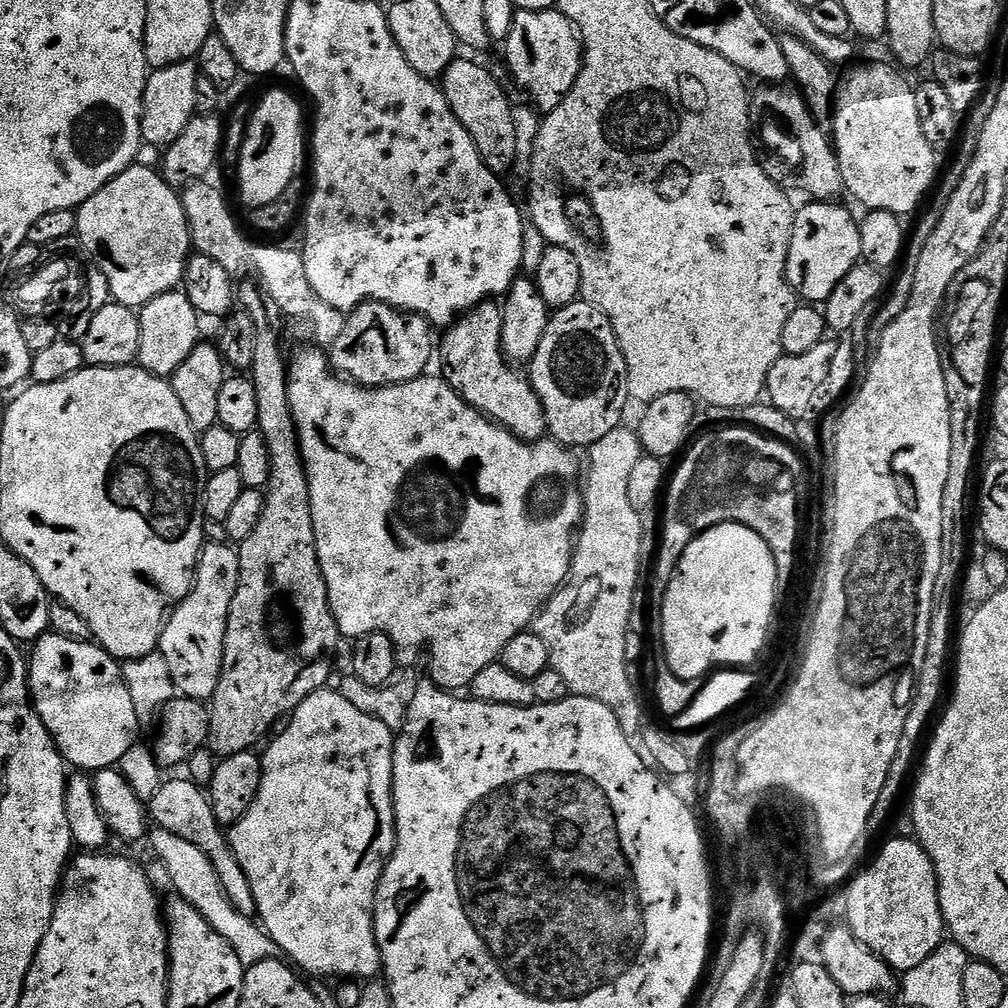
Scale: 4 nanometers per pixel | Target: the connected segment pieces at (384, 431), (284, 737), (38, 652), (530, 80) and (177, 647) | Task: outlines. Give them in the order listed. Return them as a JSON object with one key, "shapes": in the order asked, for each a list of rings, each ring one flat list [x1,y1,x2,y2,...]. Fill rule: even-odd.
{"shapes":[[[311,347,302,349,293,360,291,357,288,364,288,397,308,475,316,553,320,559,322,578,328,587,330,610,341,637,345,641,355,642,366,634,380,632,396,647,396,658,401,665,414,663,420,651,428,647,428,656,432,659,431,683,445,690,467,689,481,670,499,661,510,638,529,631,544,605,568,579,574,541,584,518,581,465,580,468,576,465,572,457,575,455,565,445,557,444,551,438,535,442,518,439,495,420,470,407,439,375,425,374,417,380,387,388,366,388,363,384,334,374,329,357,325,353,323,356,319,347]],[[325,686,305,698,290,713,283,727,271,737,271,740,273,739,272,745,265,752,262,752,264,769,262,770,262,782,258,786,258,794,254,798,250,810,246,810,244,817,236,824,231,825,227,839,237,862,241,864,246,878,249,879,259,923,269,938,277,944,279,951,301,973,309,972,312,976,345,976,342,978,348,982,367,982,379,977,382,972,374,915,376,891,380,885,384,868,388,865,388,859,392,857,392,851,396,845,396,815,392,801,394,733,384,722,378,722,378,718,370,718,370,714,362,714,362,710,357,710,351,702,346,702,346,698,342,698,339,690,332,689,331,692,330,689,331,687]],[[45,634,35,641,36,648,28,660,28,690,32,707,52,736,60,755,73,769,95,774,104,769,115,769,120,760,138,744,136,735,142,725,134,712,133,699,121,672,121,661,116,660,105,648,88,640,71,640,65,636]],[[558,10,547,12,521,12,517,11,514,26,510,26,508,39,503,41,504,60,508,63,508,72,524,84,528,92,532,92,532,100,541,108,541,113,547,114,555,110,570,94,574,82,578,78,580,68,584,65,584,45,580,43,580,33,572,25,572,21,565,18]],[[211,542,205,543,204,547,200,549,200,560,196,563,196,580,192,584,190,594,179,604,171,609,170,615,167,617,164,625,164,632,160,635,160,646,158,652,164,656,166,664,169,666,170,678,173,680,175,691,179,693,183,699,198,700,201,702,211,701,213,694,216,692,216,687,220,681,222,674,222,662,224,661,224,643,226,642,226,626,230,618,230,606,234,602,234,594,238,590,238,578,240,577,240,554,239,551,231,543,225,542,222,544,213,544]]]}

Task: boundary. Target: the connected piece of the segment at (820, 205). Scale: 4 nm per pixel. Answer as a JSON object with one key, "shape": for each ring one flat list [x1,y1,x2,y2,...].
{"shape":[[808,202,804,209,801,207,797,211,794,218,786,262,788,285,796,291,801,301,812,306,823,305,830,298,830,294,834,294,834,286,838,286,838,282,842,282,842,278,846,278,846,274,850,274,850,270,854,270,854,266,862,260,860,225,857,217,852,217,851,210,843,208,842,205,840,202]]}

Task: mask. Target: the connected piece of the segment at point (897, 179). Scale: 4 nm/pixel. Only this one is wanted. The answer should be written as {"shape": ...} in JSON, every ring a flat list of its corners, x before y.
{"shape":[[864,64,861,68,851,69,853,72,849,74,848,81,845,84,843,81,836,93,832,136,845,193,849,197,852,195,858,203,865,204,865,209,892,212,904,218,907,217,907,212,914,211,923,202,924,195,931,190,932,183,936,180,938,153,922,134,913,85,904,81,903,71,889,64]]}

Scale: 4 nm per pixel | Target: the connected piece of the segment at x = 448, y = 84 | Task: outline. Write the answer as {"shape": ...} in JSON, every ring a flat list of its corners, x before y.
{"shape":[[457,58,444,71,442,91,454,118,458,118,470,138,474,138,474,146,478,146,478,154,484,159,488,169,497,174,510,171,520,152,520,132,516,129,512,104,508,101,503,86,496,81,495,74,472,60]]}

